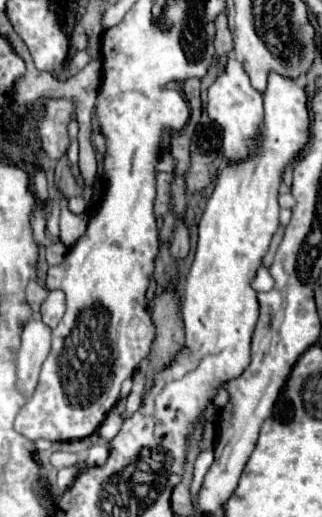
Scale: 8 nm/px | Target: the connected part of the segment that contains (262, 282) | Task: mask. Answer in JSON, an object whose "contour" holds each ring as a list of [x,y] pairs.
{"contour":[[[262,266],[262,268],[258,270],[258,274],[256,274],[254,282],[252,282],[252,288],[254,288],[256,292],[268,292],[272,286],[274,286],[274,280],[272,280],[272,276],[270,276],[268,268],[264,268],[264,266]]]}

